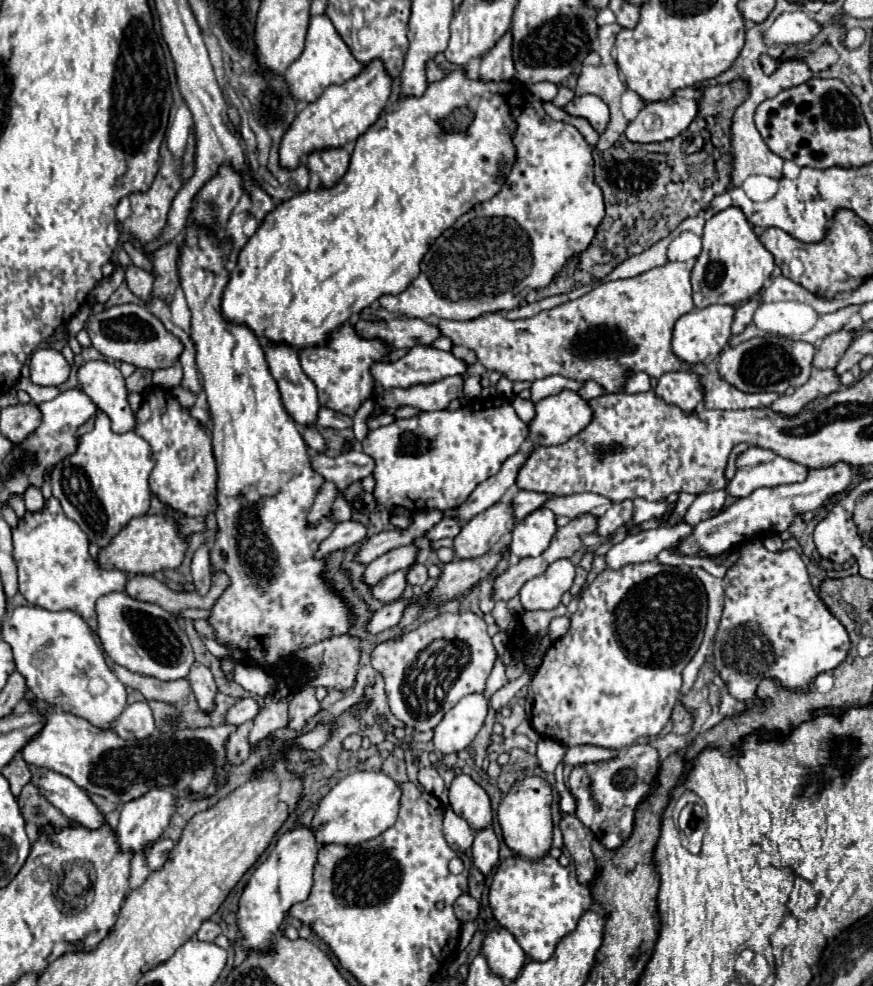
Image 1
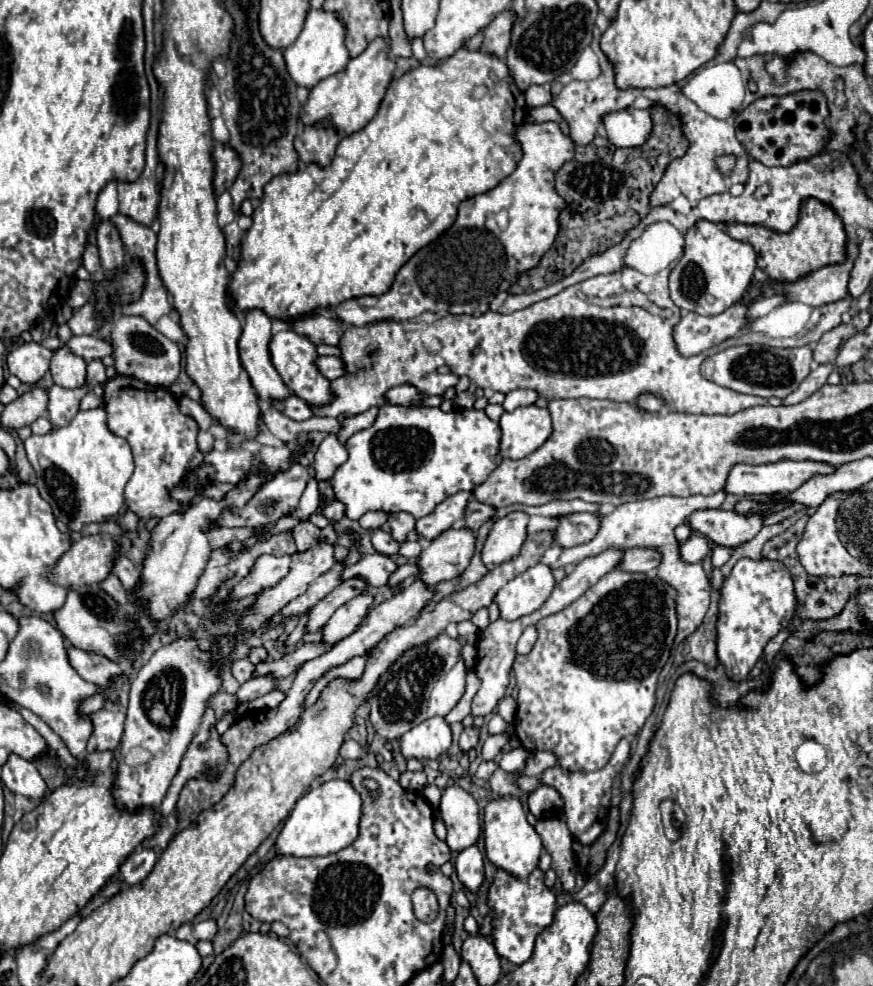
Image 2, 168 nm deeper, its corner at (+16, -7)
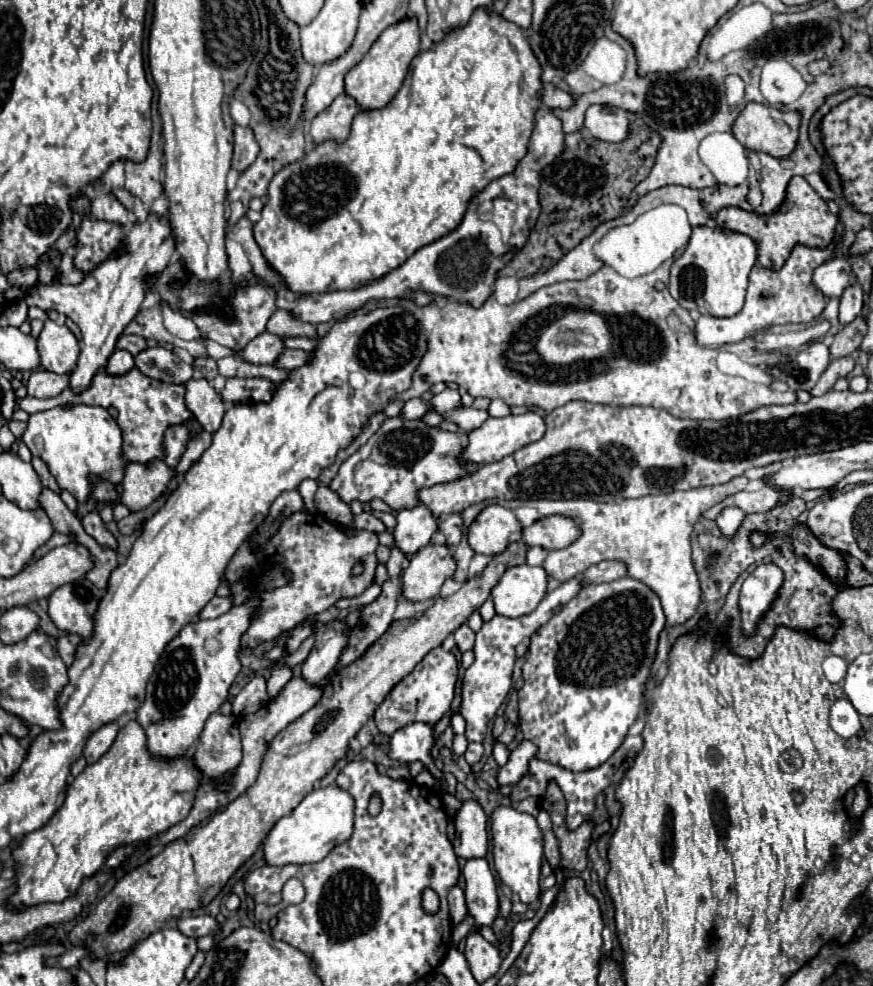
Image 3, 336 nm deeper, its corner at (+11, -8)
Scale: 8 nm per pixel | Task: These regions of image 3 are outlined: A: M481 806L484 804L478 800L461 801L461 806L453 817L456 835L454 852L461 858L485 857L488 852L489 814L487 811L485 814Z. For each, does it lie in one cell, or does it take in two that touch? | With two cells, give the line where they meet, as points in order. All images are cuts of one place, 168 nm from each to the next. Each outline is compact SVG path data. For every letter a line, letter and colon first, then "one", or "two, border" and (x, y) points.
A: one

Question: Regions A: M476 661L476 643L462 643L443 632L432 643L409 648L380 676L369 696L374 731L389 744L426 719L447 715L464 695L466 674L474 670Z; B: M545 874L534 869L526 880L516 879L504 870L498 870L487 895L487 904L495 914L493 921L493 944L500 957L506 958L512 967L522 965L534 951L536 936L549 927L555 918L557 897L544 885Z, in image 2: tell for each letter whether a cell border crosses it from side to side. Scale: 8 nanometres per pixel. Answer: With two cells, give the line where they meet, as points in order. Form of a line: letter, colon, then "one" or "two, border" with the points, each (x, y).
A: two, border (463, 643), (460, 653), (467, 671)
B: one

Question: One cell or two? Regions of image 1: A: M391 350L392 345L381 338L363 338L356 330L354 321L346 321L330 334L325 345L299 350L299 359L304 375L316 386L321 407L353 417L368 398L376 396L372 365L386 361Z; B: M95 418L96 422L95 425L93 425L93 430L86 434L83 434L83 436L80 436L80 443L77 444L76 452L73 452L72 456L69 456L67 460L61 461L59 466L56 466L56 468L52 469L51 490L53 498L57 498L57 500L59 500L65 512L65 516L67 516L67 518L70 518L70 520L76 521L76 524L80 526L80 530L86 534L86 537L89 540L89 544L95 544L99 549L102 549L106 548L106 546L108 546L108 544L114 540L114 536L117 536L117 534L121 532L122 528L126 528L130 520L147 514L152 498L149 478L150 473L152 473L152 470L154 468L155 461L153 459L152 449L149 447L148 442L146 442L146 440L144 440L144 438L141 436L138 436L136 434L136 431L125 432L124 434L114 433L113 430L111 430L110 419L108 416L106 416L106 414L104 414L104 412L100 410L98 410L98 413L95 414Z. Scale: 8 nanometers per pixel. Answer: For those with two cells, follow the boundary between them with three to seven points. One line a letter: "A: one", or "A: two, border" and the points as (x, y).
A: one
B: one

